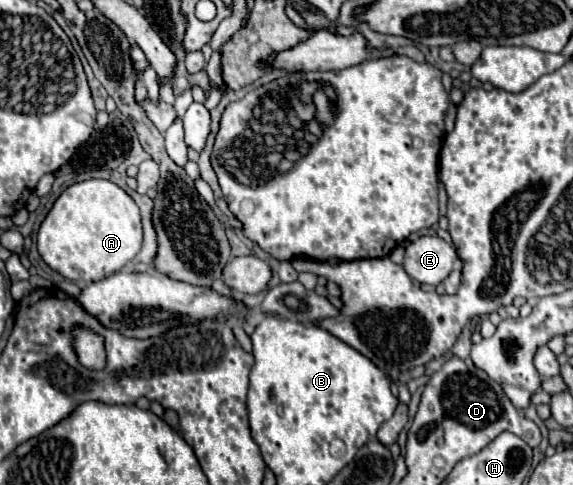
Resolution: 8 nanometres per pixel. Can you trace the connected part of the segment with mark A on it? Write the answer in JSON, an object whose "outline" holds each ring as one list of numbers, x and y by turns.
{"outline":[[85,180,69,186,53,204,37,234,41,258,73,282,99,282,131,262,143,242,141,214,133,198,109,180]]}

